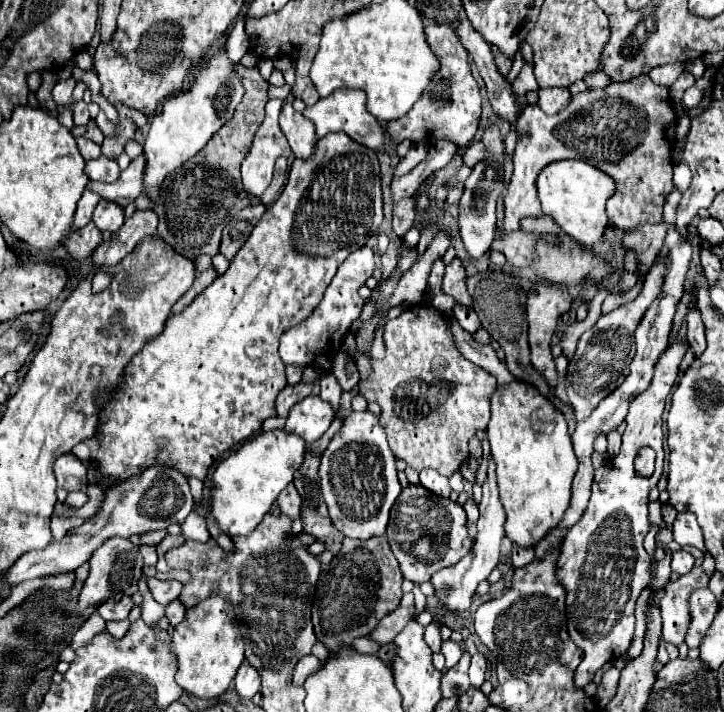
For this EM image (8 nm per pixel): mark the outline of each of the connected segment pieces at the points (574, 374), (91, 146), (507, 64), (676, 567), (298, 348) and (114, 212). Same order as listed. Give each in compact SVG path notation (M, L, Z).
M657 256L655 264L651 266L649 274L645 276L641 294L633 302L613 310L607 316L601 316L597 320L597 324L581 336L577 350L567 368L567 396L569 396L571 406L575 408L577 422L585 422L593 414L597 404L607 394L611 394L611 390L615 390L615 386L619 386L619 382L623 382L623 378L627 376L627 366L631 364L631 358L635 356L633 334L635 334L647 306L659 296L659 292L663 288L665 270L667 270L667 256Z
M83 136L77 138L77 146L79 146L81 156L83 156L85 160L91 160L91 158L101 156L101 146L95 144L95 142L91 142L91 140L87 140L87 138L83 138Z
M493 46L491 50L493 50L493 54L495 54L495 62L497 62L497 66L499 66L499 72L501 72L503 76L509 74L509 70L511 70L511 66L513 66L513 58L511 58L511 56L505 56L497 46Z
M679 550L679 552L673 552L673 562L671 562L671 568L675 574L689 574L695 566L695 558L685 552L685 550Z
M359 248L345 258L345 262L337 270L333 282L327 286L323 300L313 310L313 314L305 322L301 322L299 326L293 326L291 330L287 330L287 334L283 334L279 354L287 366L305 368L305 366L313 364L315 368L331 372L335 352L343 344L343 338L349 332L351 322L355 318L359 318L359 314L363 310L365 300L357 294L357 288L363 286L367 282L367 278L373 276L373 266L375 266L375 260L373 260L371 248Z
M101 200L93 212L93 224L103 232L103 230L109 230L109 232L117 232L125 218L123 218L123 208L115 206L115 202L107 202L107 200Z

